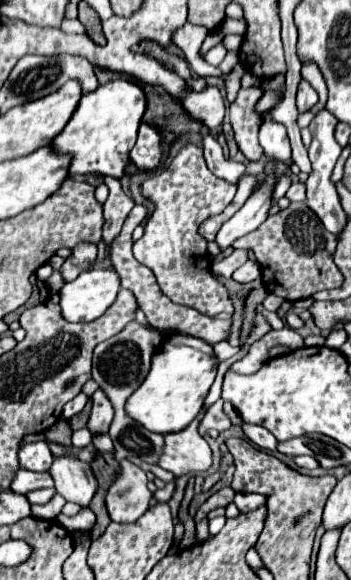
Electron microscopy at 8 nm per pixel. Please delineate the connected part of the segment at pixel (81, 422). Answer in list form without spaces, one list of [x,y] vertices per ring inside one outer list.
[[[92,401],[90,403],[90,406],[89,406],[89,403],[87,402],[83,411],[68,421],[73,431],[86,427],[91,408],[92,408]]]

